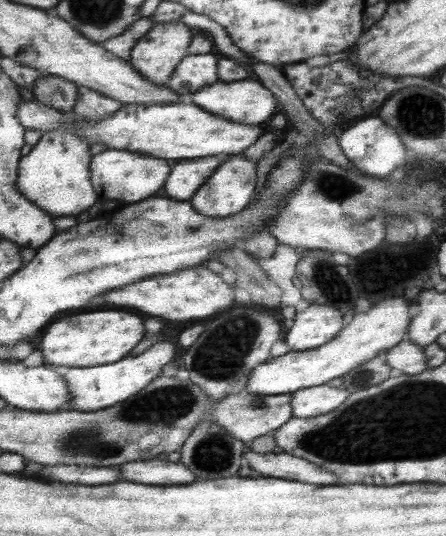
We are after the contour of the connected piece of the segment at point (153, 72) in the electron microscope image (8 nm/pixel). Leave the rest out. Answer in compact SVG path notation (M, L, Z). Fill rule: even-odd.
M182 22L155 23L154 27L135 45L130 61L151 83L165 85L173 80L179 63L190 52L194 35L190 26Z

